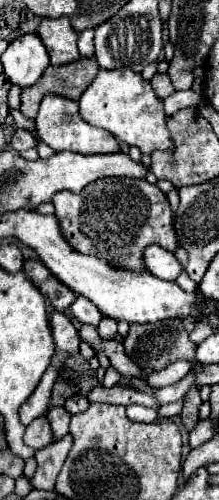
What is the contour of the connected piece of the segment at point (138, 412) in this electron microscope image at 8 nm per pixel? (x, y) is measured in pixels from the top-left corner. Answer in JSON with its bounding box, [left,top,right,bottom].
[127,405,157,423]

